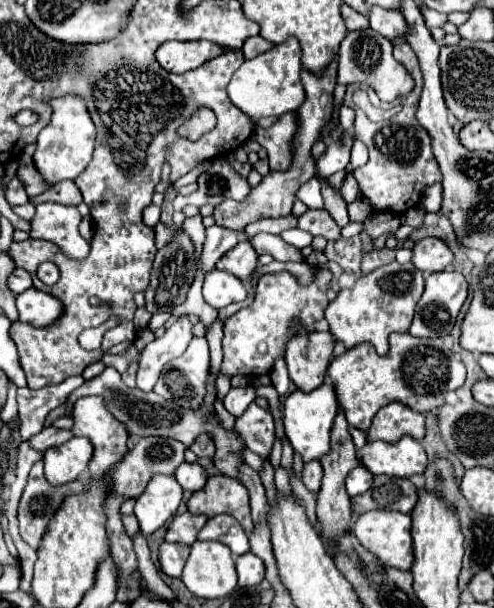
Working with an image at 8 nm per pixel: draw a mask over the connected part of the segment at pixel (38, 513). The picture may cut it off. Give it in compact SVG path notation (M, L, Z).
M36 462L30 470L28 484L24 488L18 520L20 520L20 536L32 548L38 548L40 538L46 532L46 524L52 518L48 512L56 510L64 492L84 492L86 484L82 482L68 482L64 486L48 486L42 474L42 462Z

